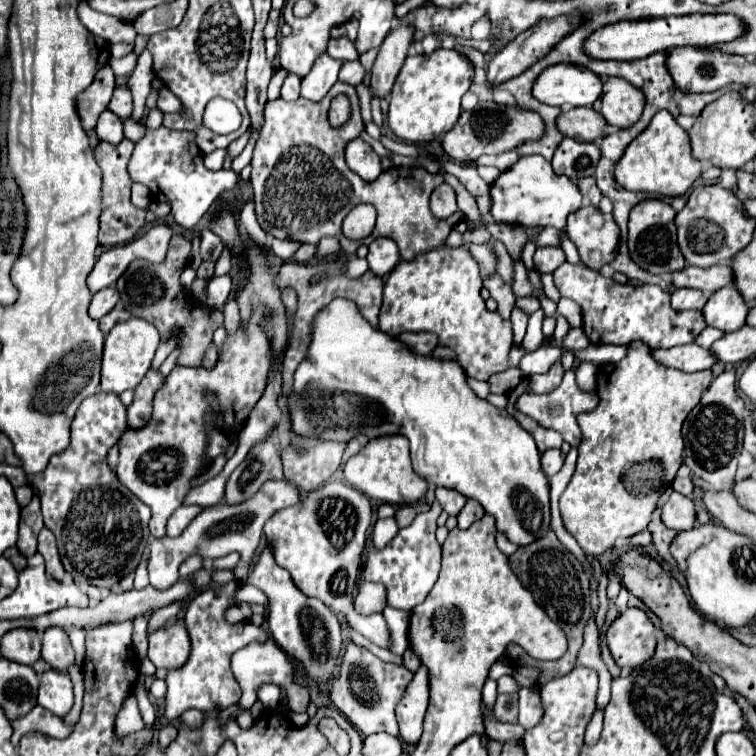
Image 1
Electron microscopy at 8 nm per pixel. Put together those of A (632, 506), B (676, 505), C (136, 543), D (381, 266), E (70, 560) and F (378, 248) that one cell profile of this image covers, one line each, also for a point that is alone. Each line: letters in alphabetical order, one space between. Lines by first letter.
A
B
C E
D F

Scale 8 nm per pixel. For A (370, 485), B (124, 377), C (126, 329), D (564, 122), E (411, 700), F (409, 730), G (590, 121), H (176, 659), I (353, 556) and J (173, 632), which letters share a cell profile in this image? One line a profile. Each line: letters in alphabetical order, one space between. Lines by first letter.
A
B C
D G
E F
H J
I

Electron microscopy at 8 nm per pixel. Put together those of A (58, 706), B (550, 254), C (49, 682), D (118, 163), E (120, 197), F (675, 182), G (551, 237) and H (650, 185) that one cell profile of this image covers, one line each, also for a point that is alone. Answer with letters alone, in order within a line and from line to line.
A C
B
D E
F H
G

